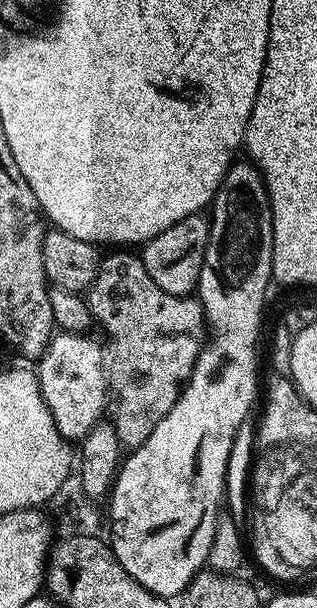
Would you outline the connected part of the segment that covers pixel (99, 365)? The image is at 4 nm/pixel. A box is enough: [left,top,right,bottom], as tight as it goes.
[36,252,208,448]

